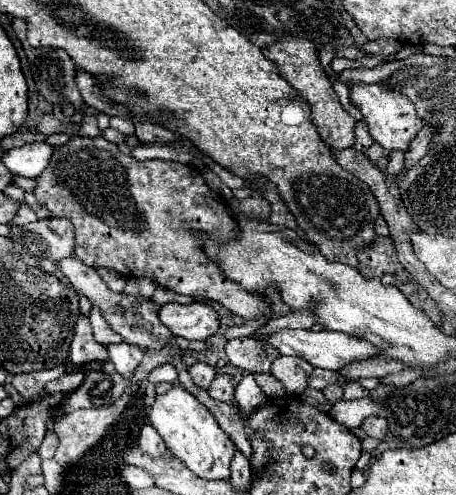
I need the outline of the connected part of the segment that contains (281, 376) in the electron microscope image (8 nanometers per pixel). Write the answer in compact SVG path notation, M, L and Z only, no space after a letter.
M279 355L273 365L271 365L271 375L275 379L279 379L287 393L295 393L295 395L301 395L305 389L307 389L307 379L311 375L313 367L311 363L299 359L299 357L285 357L285 355Z

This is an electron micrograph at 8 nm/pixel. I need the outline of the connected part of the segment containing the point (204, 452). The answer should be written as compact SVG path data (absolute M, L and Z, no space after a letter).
M181 383L173 385L163 395L157 395L149 409L149 423L163 437L167 447L173 451L177 459L181 459L195 475L203 479L229 479L229 463L233 443L227 433L215 423L215 417L195 395L191 395Z

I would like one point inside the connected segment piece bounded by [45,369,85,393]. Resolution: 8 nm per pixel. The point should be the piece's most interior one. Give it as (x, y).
(70, 382)

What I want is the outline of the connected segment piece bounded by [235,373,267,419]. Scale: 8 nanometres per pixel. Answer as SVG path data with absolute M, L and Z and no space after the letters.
M253 374L245 375L243 381L237 385L235 389L235 399L241 403L243 407L243 413L245 413L245 419L257 409L261 407L265 401L267 401L267 395L259 389L259 385L255 383Z

